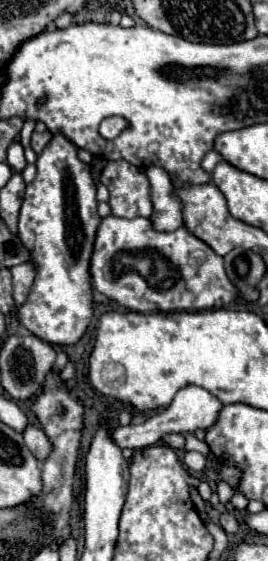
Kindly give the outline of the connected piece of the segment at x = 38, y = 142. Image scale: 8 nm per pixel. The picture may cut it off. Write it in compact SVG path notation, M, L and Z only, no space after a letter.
M33 132L33 136L31 136L31 148L39 154L49 140L51 140L51 132L43 132L43 134L41 132Z

